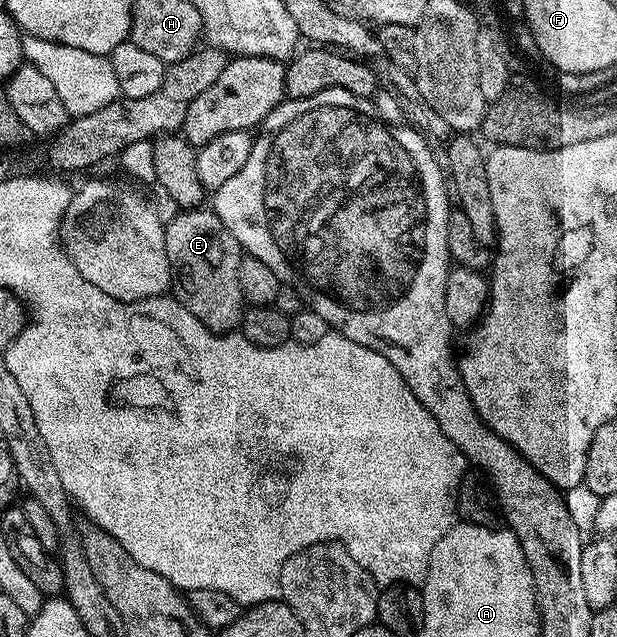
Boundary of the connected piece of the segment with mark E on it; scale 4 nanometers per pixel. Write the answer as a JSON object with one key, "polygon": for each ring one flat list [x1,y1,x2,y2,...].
{"polygon":[[208,207,190,208,176,214,165,224,167,262,173,275,171,295,213,332,234,331,241,323,243,311,239,290,241,244]]}

